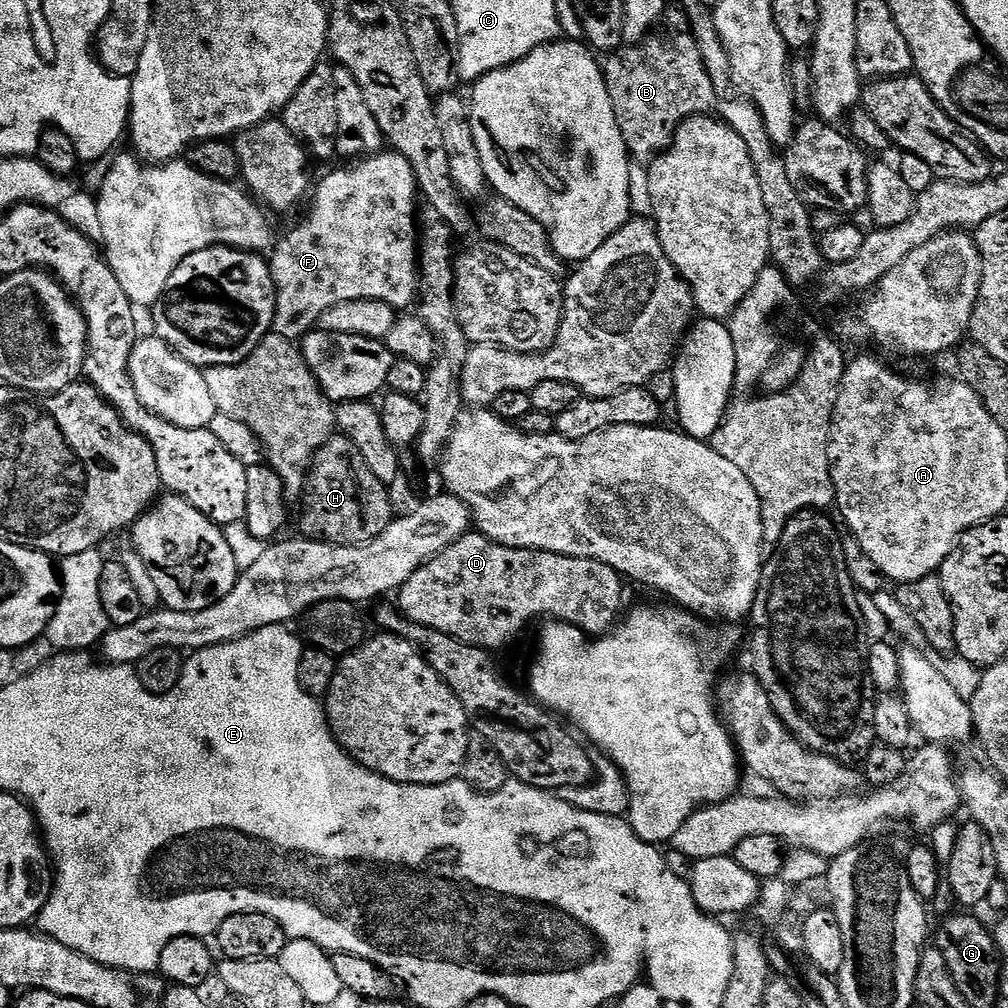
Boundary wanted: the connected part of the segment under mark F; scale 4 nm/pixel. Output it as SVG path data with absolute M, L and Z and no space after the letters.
M381 150L371 156L357 159L349 168L336 168L320 185L315 185L311 193L312 209L308 217L297 226L293 232L288 232L284 237L279 237L278 243L270 252L270 267L272 281L276 283L276 313L272 323L272 332L277 336L296 342L308 335L320 323L320 316L330 310L330 306L338 306L338 302L354 302L355 300L377 300L386 302L397 310L408 310L413 307L417 299L417 273L418 273L418 187L415 172L410 162L402 153L393 150Z

